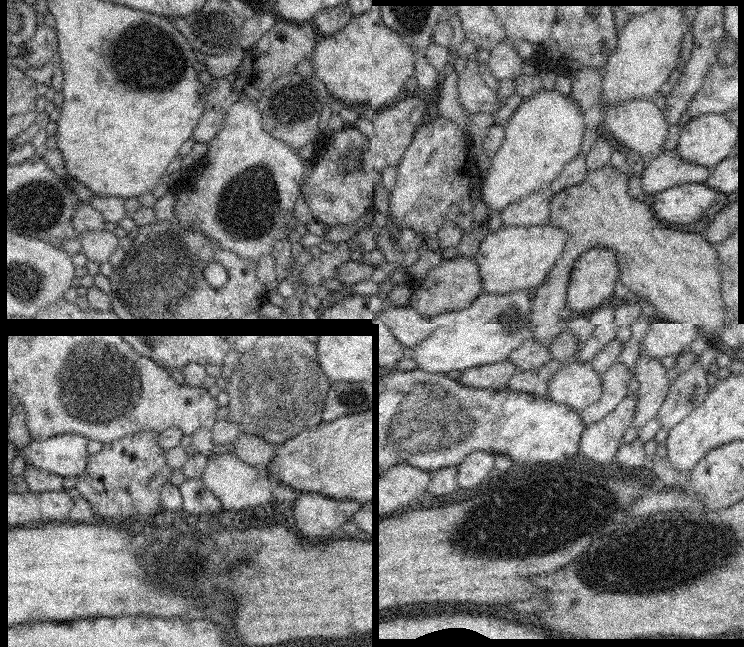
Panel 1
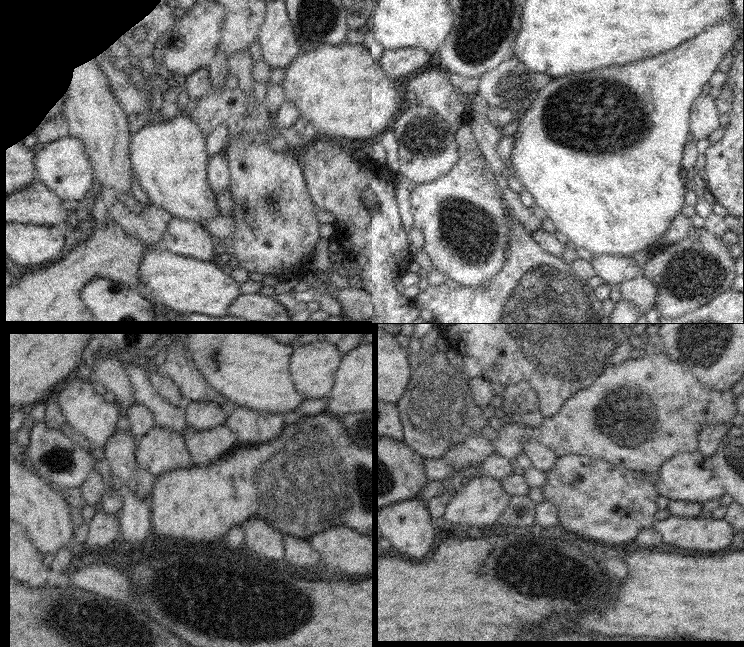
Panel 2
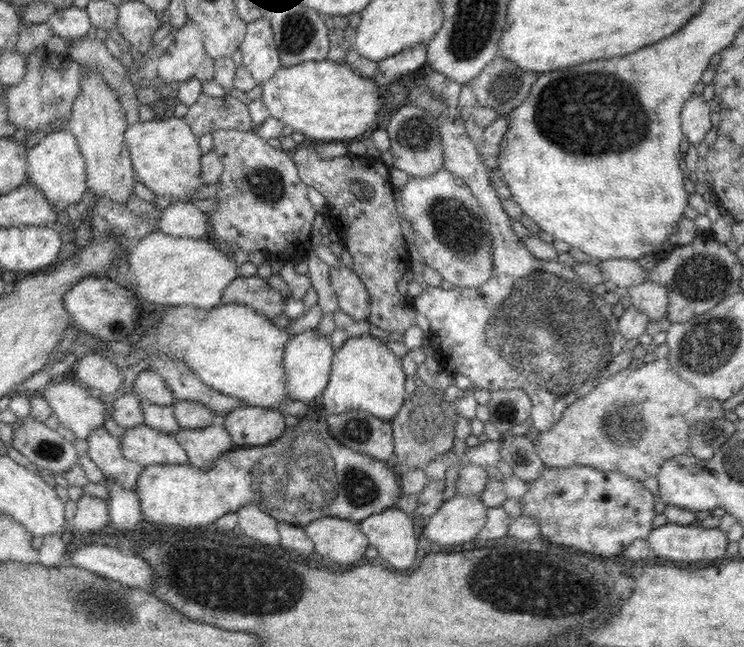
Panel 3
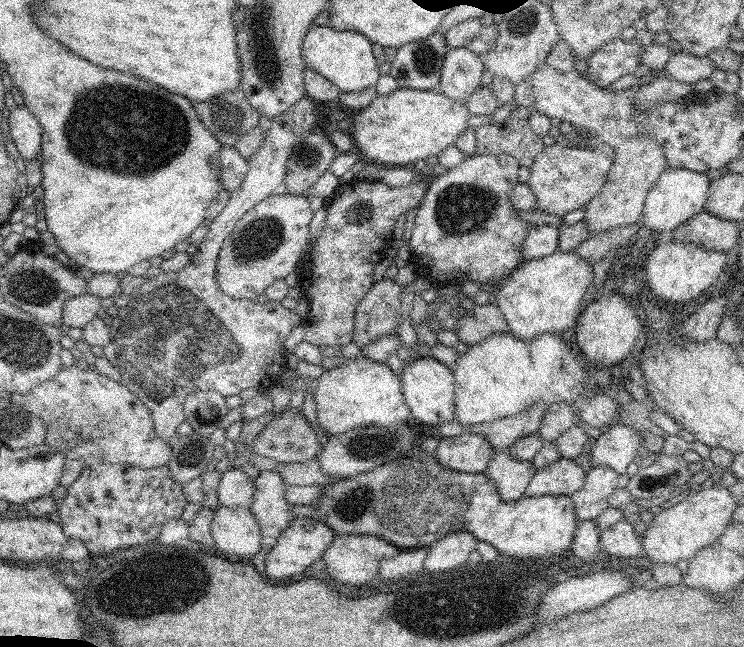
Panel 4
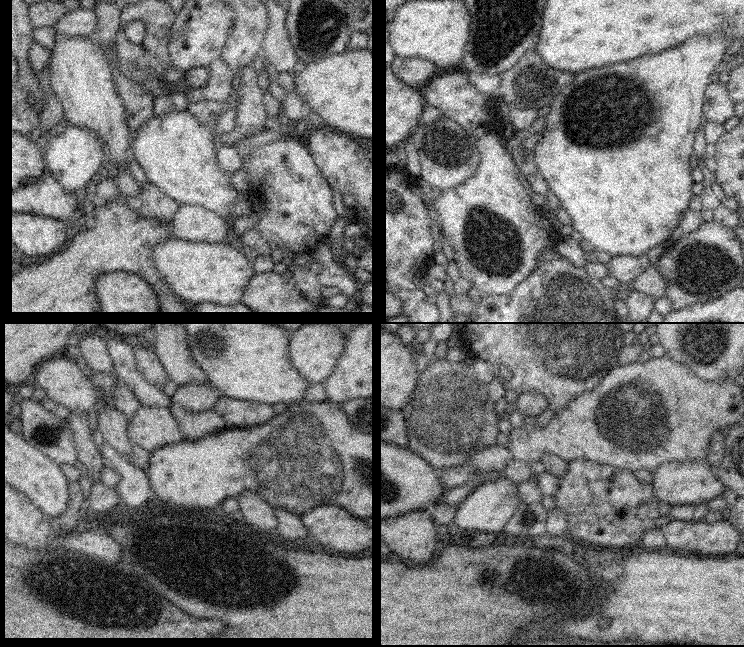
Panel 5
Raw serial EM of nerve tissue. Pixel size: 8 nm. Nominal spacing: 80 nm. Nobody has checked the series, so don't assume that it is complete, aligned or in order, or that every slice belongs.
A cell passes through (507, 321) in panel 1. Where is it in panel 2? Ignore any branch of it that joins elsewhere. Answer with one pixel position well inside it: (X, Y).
(248, 367)

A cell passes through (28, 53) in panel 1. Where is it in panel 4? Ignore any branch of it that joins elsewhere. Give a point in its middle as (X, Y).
(25, 131)

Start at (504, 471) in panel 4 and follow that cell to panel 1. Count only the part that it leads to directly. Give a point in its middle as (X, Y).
(536, 382)

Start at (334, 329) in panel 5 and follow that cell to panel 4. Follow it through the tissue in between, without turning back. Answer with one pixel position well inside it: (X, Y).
(428, 387)

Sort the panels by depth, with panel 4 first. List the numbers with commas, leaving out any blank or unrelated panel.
4, 3, 2, 5, 1

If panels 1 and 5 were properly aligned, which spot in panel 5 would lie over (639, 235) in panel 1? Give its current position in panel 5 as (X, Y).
(80, 264)

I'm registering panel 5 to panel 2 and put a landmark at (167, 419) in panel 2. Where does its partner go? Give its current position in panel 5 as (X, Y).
(157, 402)

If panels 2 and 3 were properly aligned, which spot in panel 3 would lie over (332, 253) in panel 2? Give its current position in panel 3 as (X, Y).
(331, 233)

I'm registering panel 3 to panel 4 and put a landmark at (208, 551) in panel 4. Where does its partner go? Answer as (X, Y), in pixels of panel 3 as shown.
(478, 548)

